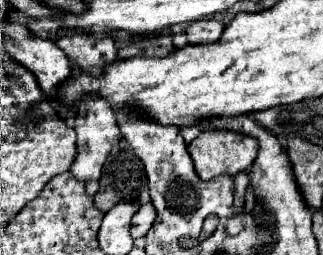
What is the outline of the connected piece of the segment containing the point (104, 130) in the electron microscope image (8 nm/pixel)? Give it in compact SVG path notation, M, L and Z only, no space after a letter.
M88 94L88 98L80 98L78 108L84 108L84 112L78 114L78 120L74 124L74 130L78 136L78 156L76 156L76 164L72 164L72 168L70 168L70 174L80 182L94 182L94 180L100 180L102 166L104 166L110 150L122 138L122 134L116 128L116 118L114 118L112 106L102 96Z

